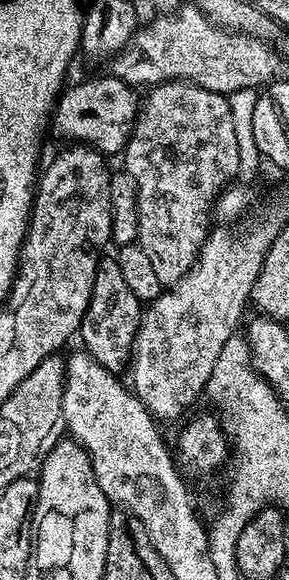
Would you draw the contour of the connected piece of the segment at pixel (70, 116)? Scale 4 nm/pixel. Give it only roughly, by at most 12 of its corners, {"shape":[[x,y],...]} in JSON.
{"shape":[[103,74],[63,87],[52,128],[121,153],[138,116],[135,85]]}

